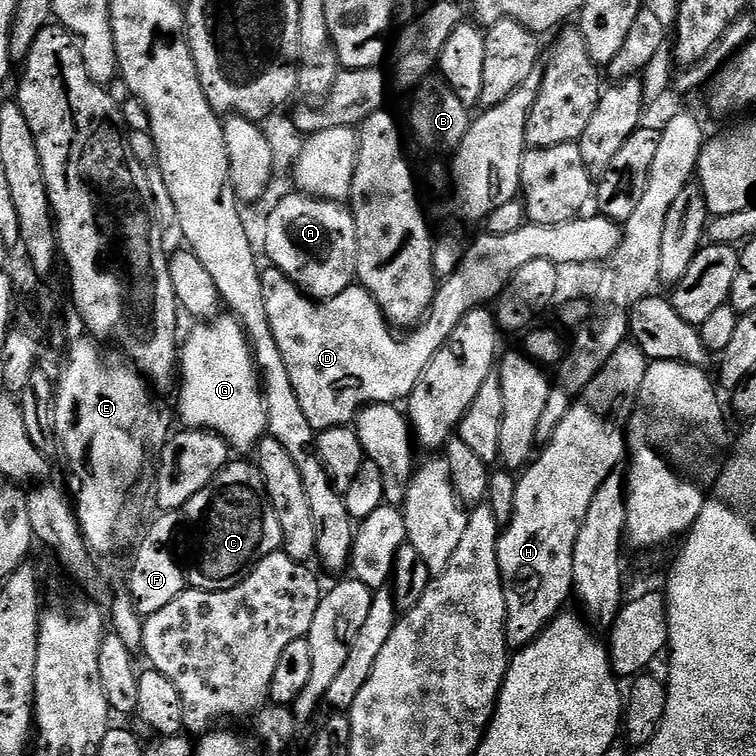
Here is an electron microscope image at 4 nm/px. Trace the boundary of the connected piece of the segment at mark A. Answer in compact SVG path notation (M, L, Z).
M299 190L293 193L293 196L282 197L268 212L268 221L264 224L267 263L282 270L305 296L329 300L353 287L356 280L358 242L354 218L343 203L318 200Z

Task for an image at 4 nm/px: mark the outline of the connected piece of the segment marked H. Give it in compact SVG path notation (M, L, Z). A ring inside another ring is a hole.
M635 342L624 343L612 355L610 362L602 366L590 386L586 386L572 401L570 414L562 418L558 430L543 447L544 453L542 450L528 467L523 469L522 475L516 481L517 496L514 498L513 520L501 531L500 541L496 544L498 566L506 594L508 642L513 649L519 650L533 644L544 633L548 623L560 615L567 605L564 603L573 595L574 566L578 563L574 558L574 542L578 539L578 530L582 530L586 510L590 510L590 502L594 502L594 494L598 494L598 486L602 486L608 475L625 463L628 420L642 390L642 378L646 378L649 363L639 345Z

